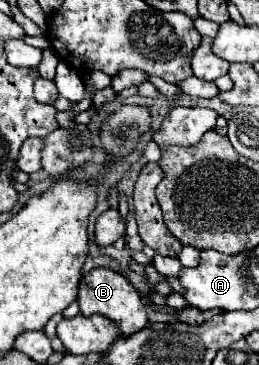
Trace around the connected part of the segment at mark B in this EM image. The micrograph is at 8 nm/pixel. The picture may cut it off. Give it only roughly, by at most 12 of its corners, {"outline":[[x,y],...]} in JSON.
{"outline":[[111,269],[79,283],[81,311],[111,319],[121,335],[149,319],[135,287]]}

